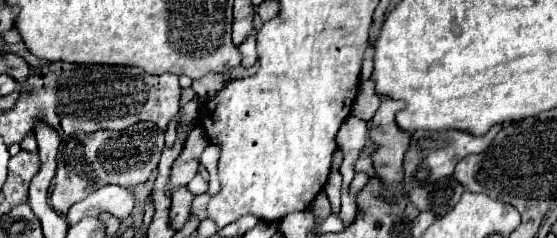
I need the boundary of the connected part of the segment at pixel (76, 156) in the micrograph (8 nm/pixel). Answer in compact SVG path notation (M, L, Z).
M140 121L124 131L98 131L98 133L74 133L66 141L60 143L58 149L58 171L54 177L50 201L56 211L66 215L66 209L76 201L82 201L86 193L94 189L116 183L126 189L134 189L144 183L152 171L158 167L160 153L164 147L164 131L150 123Z

